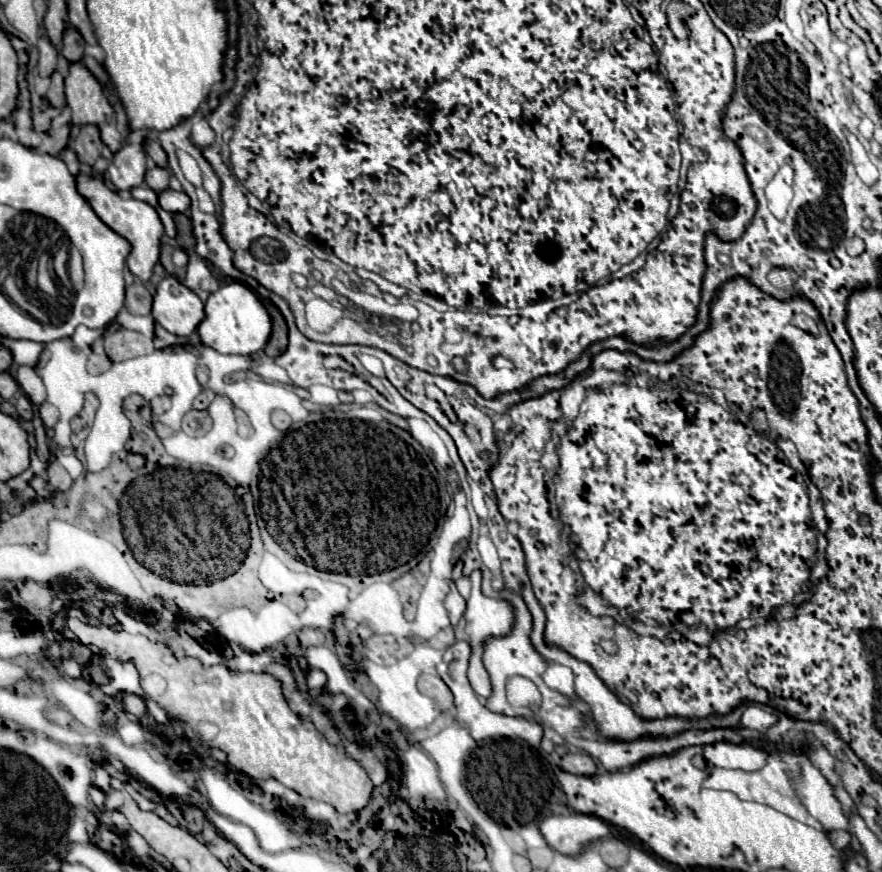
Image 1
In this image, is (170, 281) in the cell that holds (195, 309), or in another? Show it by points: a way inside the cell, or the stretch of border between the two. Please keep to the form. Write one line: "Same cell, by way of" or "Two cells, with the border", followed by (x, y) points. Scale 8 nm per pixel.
Same cell, by way of (196, 306)

